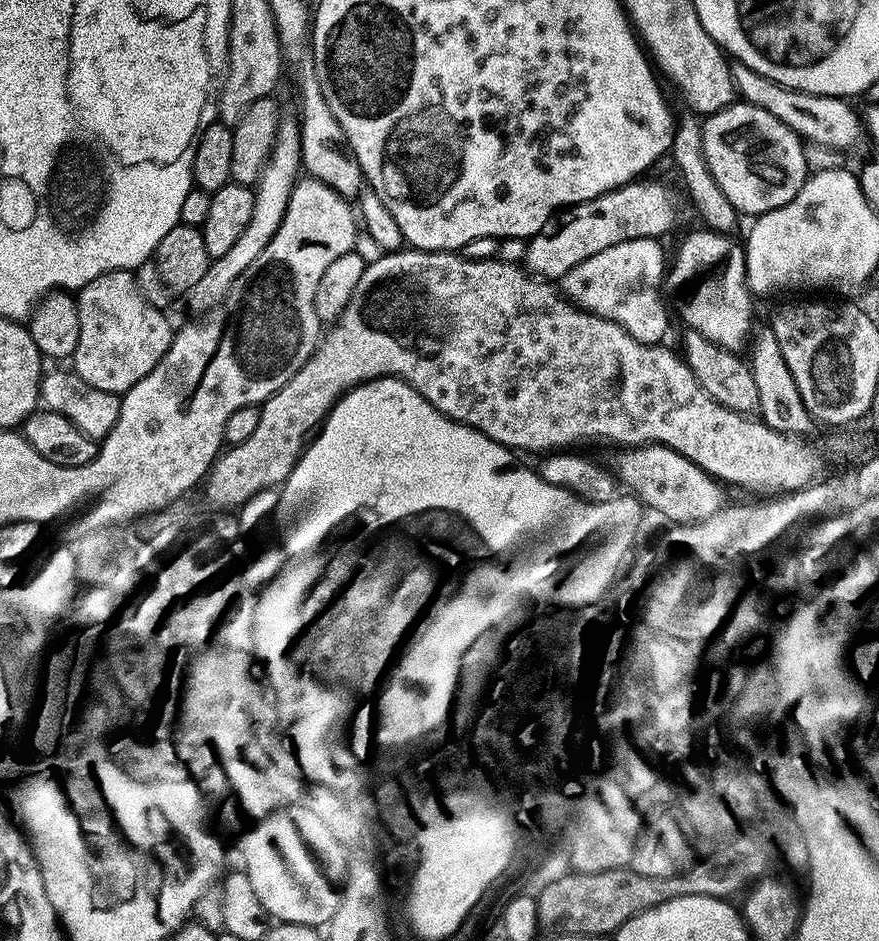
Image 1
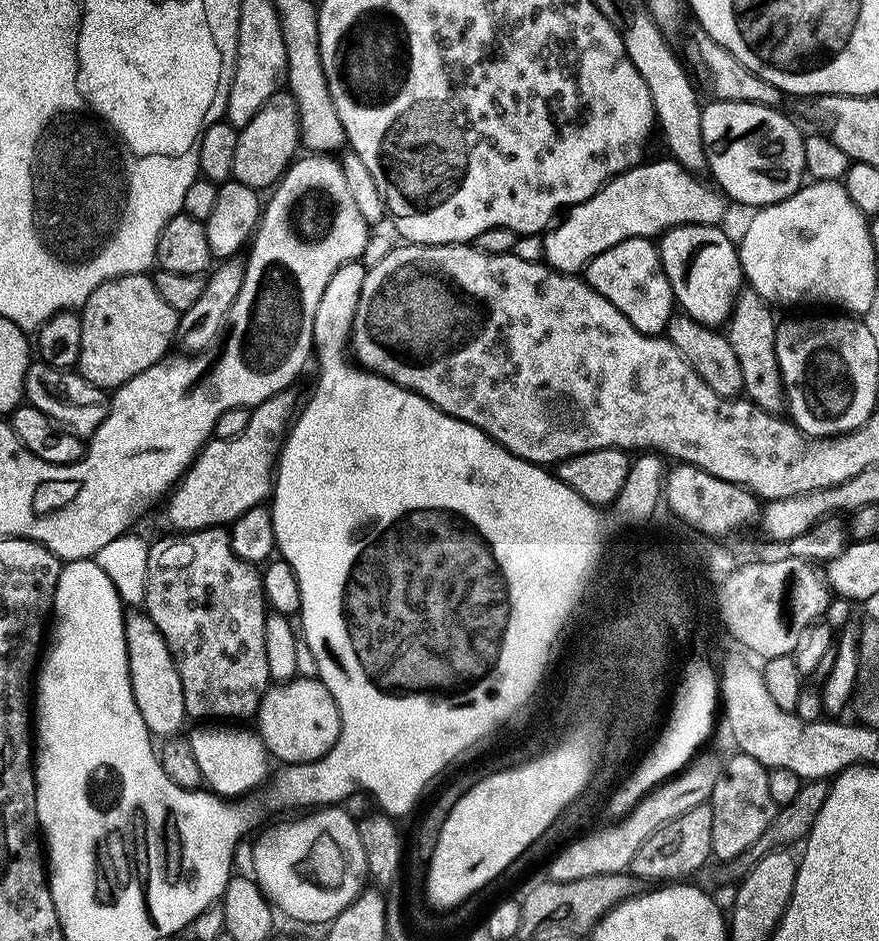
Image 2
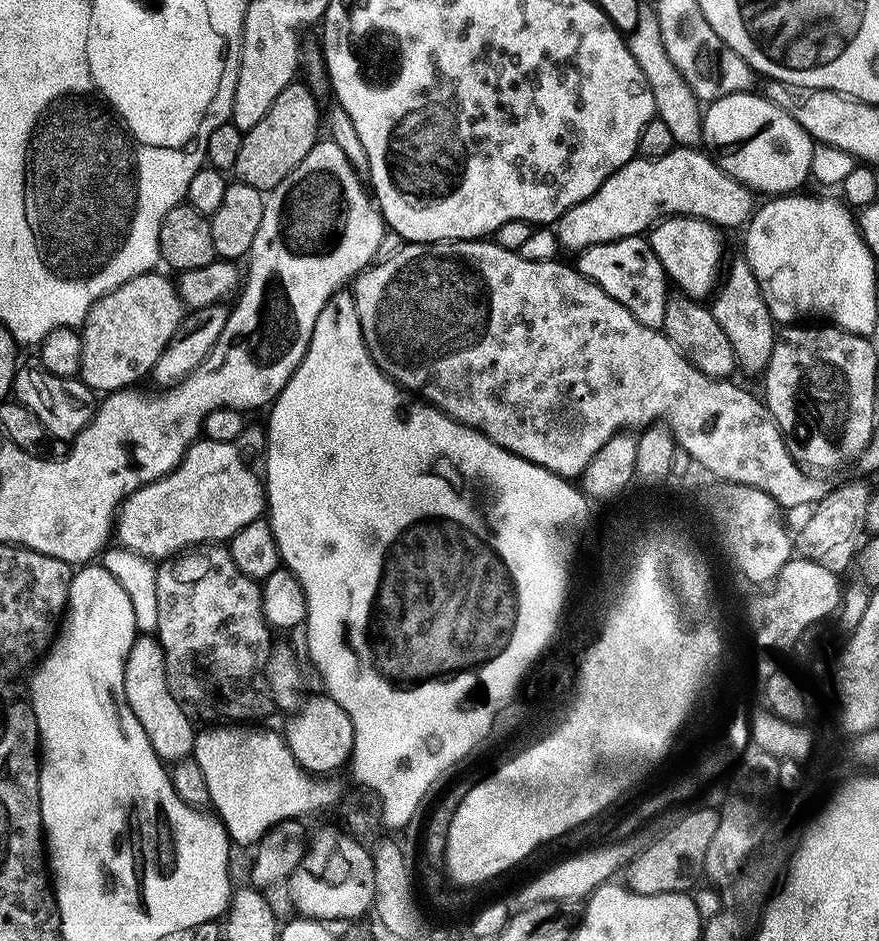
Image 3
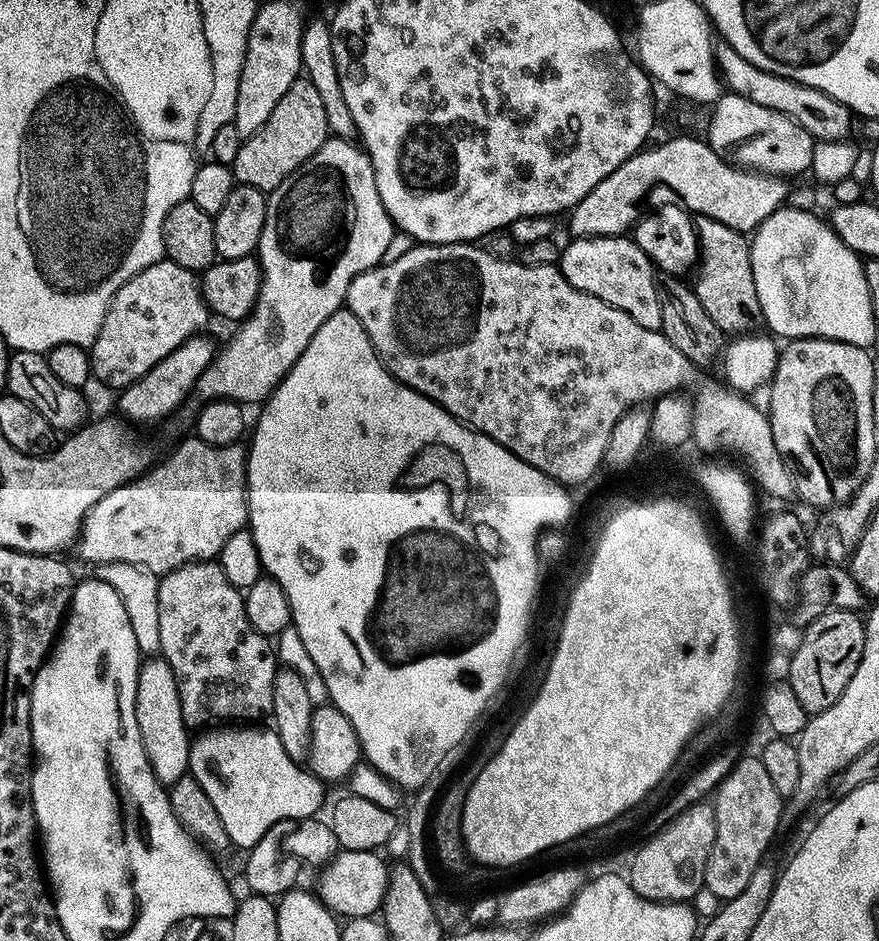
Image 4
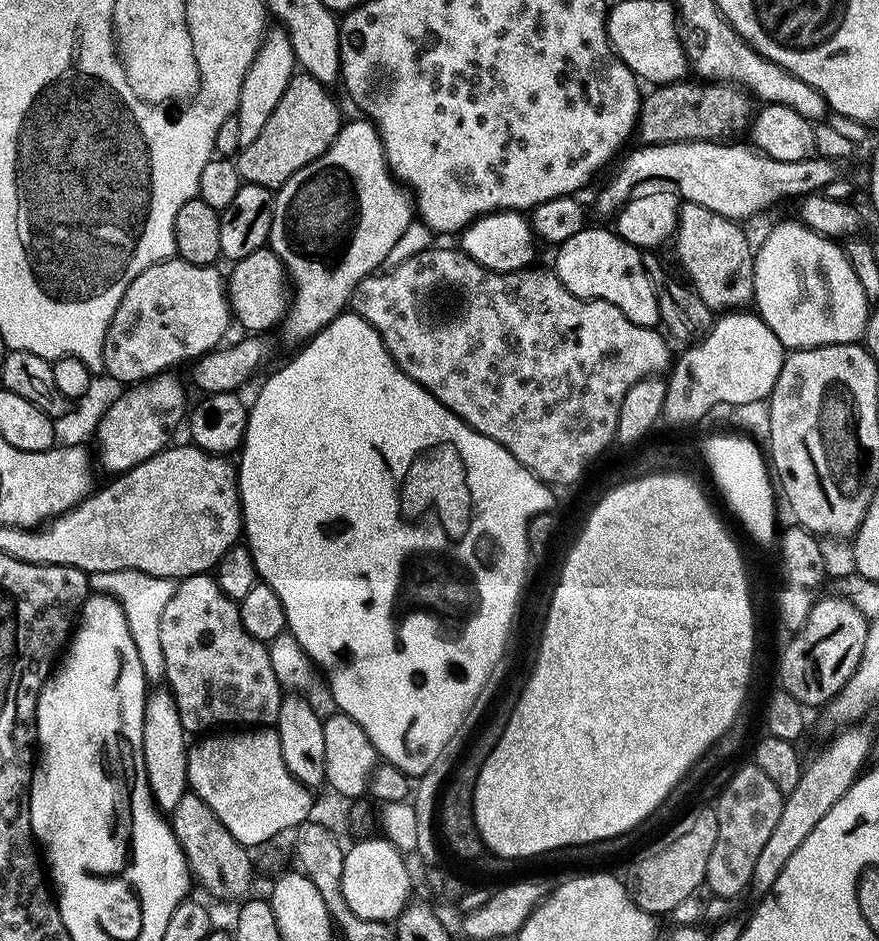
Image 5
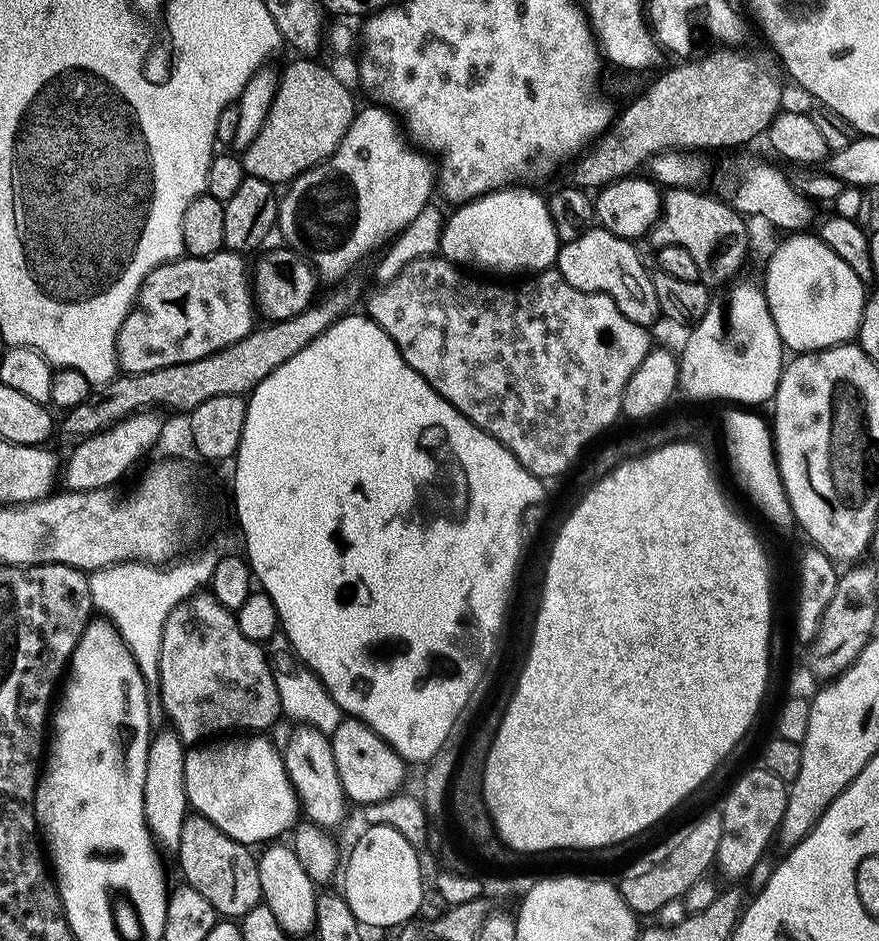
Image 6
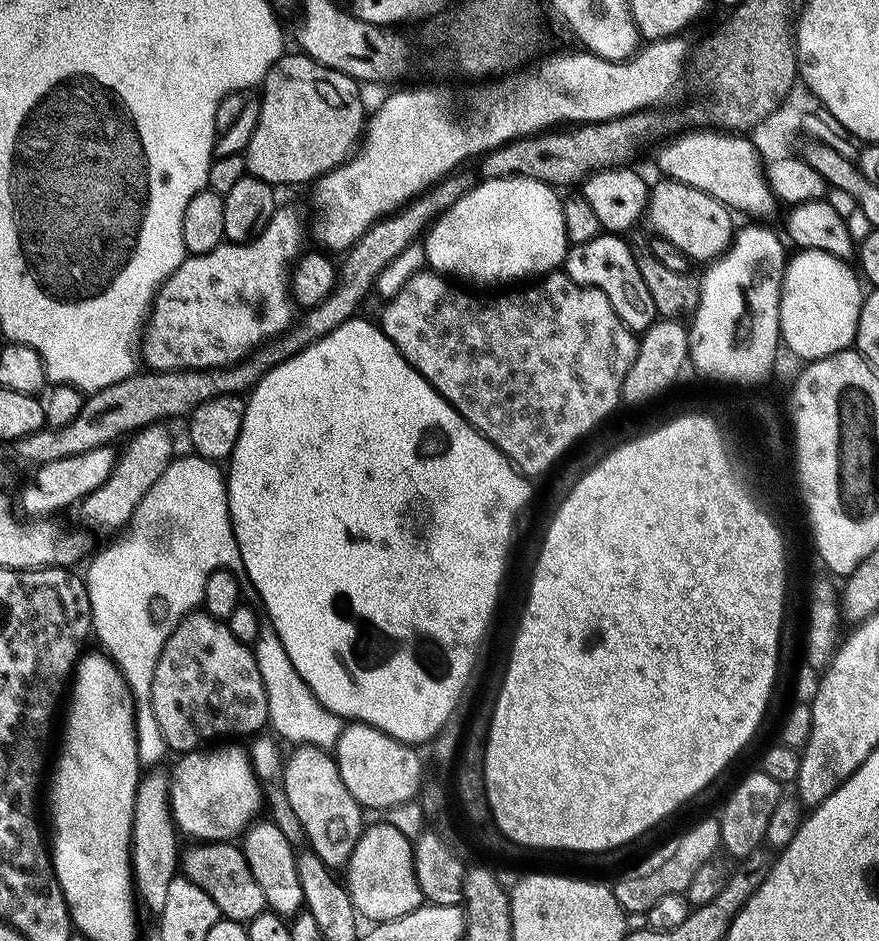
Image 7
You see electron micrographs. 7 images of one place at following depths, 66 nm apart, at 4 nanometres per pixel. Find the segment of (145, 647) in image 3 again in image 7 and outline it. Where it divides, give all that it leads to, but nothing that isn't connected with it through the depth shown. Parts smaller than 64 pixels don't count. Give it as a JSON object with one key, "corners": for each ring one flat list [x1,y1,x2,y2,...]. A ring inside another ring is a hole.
{"corners":[[156,776,143,777,136,786,136,795,132,806,132,838,130,841,130,859,134,875,134,888,139,899,153,906,166,902,168,887,172,877,178,872,178,850,176,835,178,829,174,823,170,797,169,781]]}

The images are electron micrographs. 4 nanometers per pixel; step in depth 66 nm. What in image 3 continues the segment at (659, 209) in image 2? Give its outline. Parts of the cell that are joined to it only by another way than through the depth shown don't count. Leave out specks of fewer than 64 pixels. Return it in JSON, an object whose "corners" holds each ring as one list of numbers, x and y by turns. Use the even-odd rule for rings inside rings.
{"corners":[[676,146,672,149,674,149,673,152,664,152,661,156,654,157,653,160,643,160,643,158,631,160,626,166,610,174,610,178,606,178,602,186,598,186,598,190,590,194,590,198,570,206,570,210,566,210,566,214,562,214,554,225,557,242,562,247,569,248,572,254,579,254,590,246,647,233,653,224,657,224,666,216,693,216,715,224,720,230,736,228,739,224,740,227,747,225,754,211,753,193,727,176,713,162,707,151,696,146]]}

